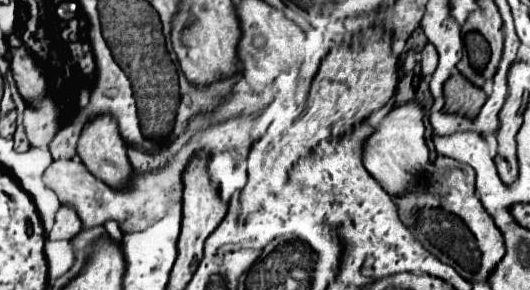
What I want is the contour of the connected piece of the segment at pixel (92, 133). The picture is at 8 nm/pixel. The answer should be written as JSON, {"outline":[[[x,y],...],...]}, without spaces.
{"outline":[[[110,115],[96,117],[90,127],[86,127],[78,139],[78,155],[86,169],[94,173],[94,177],[106,181],[106,185],[114,185],[114,189],[122,189],[122,185],[130,187],[132,183],[132,165],[126,155],[126,145],[118,133],[118,125]]]}

